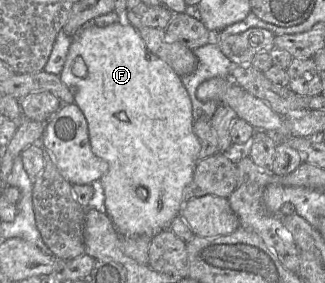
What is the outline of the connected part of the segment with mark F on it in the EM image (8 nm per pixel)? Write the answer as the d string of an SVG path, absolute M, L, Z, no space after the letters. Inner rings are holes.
M123 19L122 22L110 24L105 27L94 25L87 26L75 37L72 37L72 42L59 78L72 92L74 103L79 107L86 118L92 152L108 163L108 171L99 181L104 193L105 213L113 222L118 234L120 233L127 236L143 235L153 238L159 232L167 229L172 220L180 214L184 205L184 191L193 179L195 169L199 162L198 156L201 148L194 131L191 98L181 81L181 77L177 75L165 61L148 50L138 30ZM139 187L143 187L148 191L148 197L145 200L137 195L137 189Z

